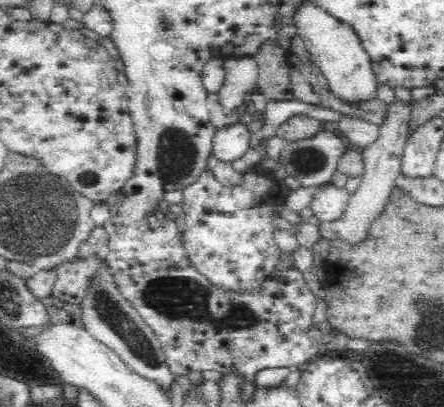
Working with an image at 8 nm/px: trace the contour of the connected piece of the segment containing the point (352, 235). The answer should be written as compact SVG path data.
M396 99L393 104L387 105L385 118L377 126L379 129L377 140L360 150L364 160L361 184L357 191L350 196L347 207L339 219L319 222L321 238L339 238L349 244L357 244L364 240L370 225L380 216L389 201L389 196L395 188L395 178L401 172L401 156L403 156L404 146L410 133L411 113L412 105L409 102Z

